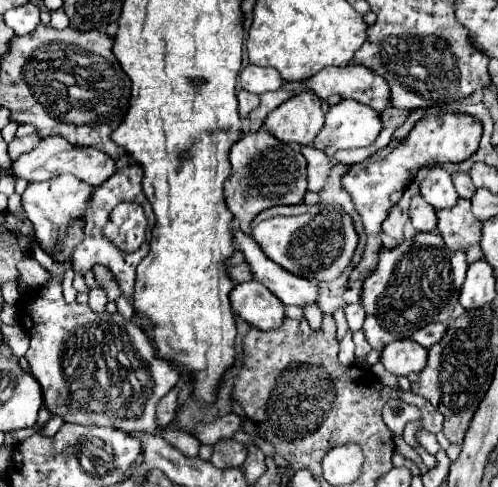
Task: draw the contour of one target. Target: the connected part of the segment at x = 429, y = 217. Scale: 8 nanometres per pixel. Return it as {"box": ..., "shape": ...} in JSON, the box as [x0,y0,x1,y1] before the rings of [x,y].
{"box":[408,195,436,231],"shape":[[[420,195],[412,197],[408,215],[410,215],[410,221],[416,231],[434,231],[436,229],[436,213],[432,211],[432,207],[428,207],[428,203],[424,203],[424,199],[420,199]]]}

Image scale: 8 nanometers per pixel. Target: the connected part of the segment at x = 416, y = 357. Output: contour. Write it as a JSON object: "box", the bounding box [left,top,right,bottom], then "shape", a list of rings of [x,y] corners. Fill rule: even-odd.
{"box":[380,339,426,375],"shape":[[[402,339],[388,343],[380,351],[380,363],[394,375],[418,373],[426,365],[426,349],[414,343],[412,339]]]}

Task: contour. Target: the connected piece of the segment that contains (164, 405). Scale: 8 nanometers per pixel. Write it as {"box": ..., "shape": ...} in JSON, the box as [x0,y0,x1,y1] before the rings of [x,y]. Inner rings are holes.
{"box":[156,387,178,427],"shape":[[[174,387],[168,395],[164,395],[156,407],[156,423],[160,427],[168,427],[172,419],[176,417],[176,397],[178,397],[178,387]]]}

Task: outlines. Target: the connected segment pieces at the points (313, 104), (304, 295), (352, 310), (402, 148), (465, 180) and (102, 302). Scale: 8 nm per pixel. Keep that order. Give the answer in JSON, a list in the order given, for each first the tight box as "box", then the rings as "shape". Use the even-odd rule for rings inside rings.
[{"box":[264,91,324,145],"shape":[[[304,91],[276,107],[264,125],[284,143],[310,145],[324,125],[322,101],[312,91]]]},{"box":[234,229,318,307],"shape":[[[234,229],[234,245],[242,251],[254,279],[266,285],[284,305],[300,307],[304,303],[316,303],[318,287],[314,285],[314,281],[292,275],[290,271],[284,271],[282,267],[276,267],[276,263],[272,263],[264,255],[264,251],[256,247],[256,241],[250,235],[242,233],[240,229]]]},{"box":[346,305,364,331],"shape":[[[346,305],[346,319],[352,331],[360,329],[364,323],[364,309],[360,305]]]},{"box":[342,111,482,279],"shape":[[[440,111],[438,115],[422,117],[410,131],[406,139],[392,139],[382,151],[376,151],[370,159],[356,163],[348,169],[348,173],[342,177],[342,187],[352,197],[354,209],[362,217],[364,231],[368,237],[364,255],[360,263],[350,271],[350,279],[362,279],[364,271],[372,271],[376,265],[376,251],[380,249],[380,225],[388,215],[388,209],[394,205],[396,195],[400,193],[410,179],[410,173],[416,173],[420,167],[432,165],[432,163],[458,163],[468,159],[480,143],[482,137],[482,123],[476,123],[472,115],[466,113],[446,113]]]},{"box":[452,173,476,199],"shape":[[[454,173],[452,181],[454,181],[454,187],[456,187],[456,191],[458,191],[460,197],[470,199],[476,193],[476,187],[472,187],[472,181],[470,181],[468,173]]]},{"box":[88,287,108,313],"shape":[[[90,287],[90,299],[88,299],[90,309],[94,313],[104,313],[106,311],[106,303],[108,303],[108,299],[106,299],[104,291],[100,291],[98,287]]]}]

